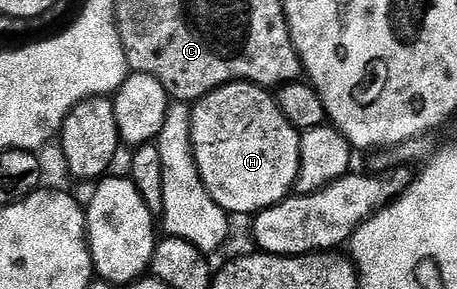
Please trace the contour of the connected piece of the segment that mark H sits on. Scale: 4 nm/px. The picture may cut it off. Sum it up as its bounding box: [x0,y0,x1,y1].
[190,82,301,216]

